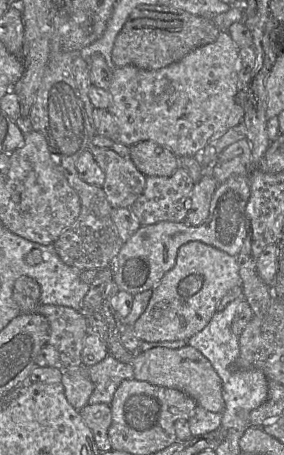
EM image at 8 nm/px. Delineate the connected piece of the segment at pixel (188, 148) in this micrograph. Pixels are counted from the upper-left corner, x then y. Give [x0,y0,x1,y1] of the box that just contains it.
[107,31,244,157]

